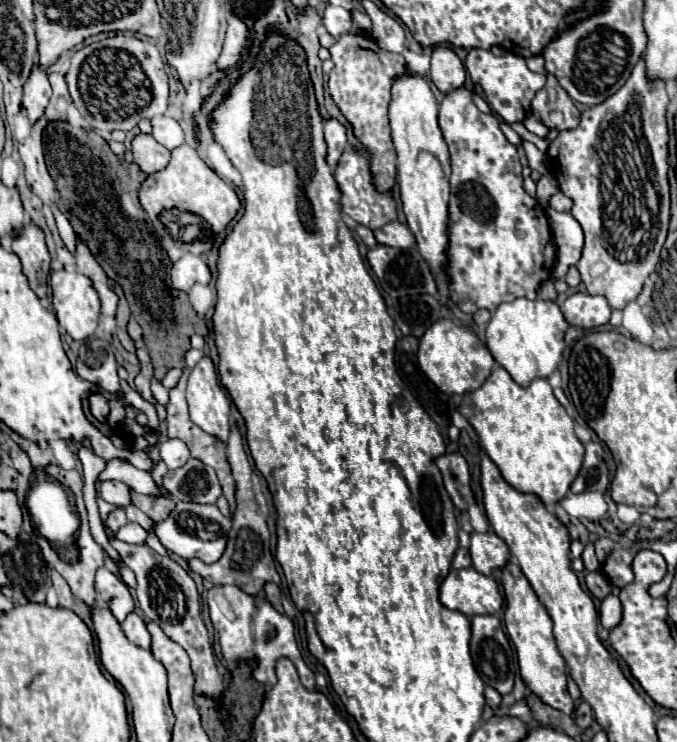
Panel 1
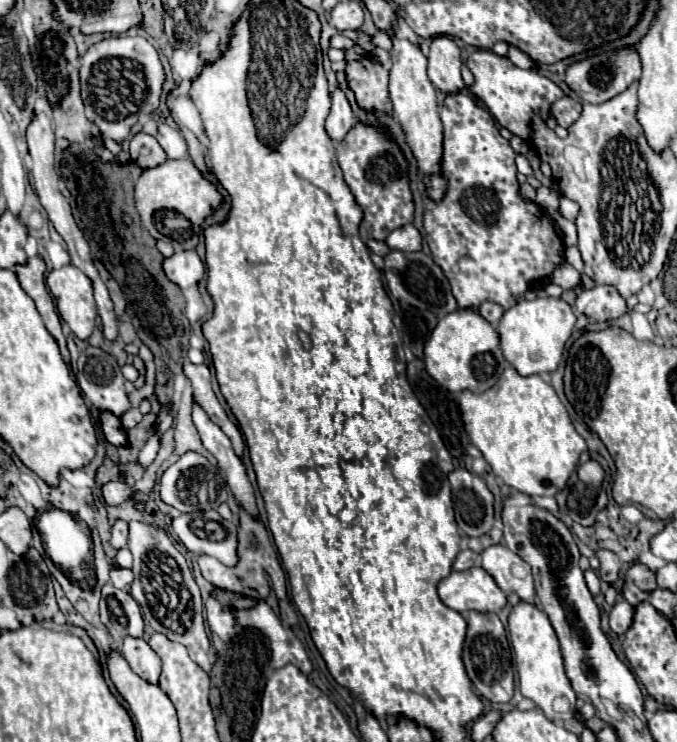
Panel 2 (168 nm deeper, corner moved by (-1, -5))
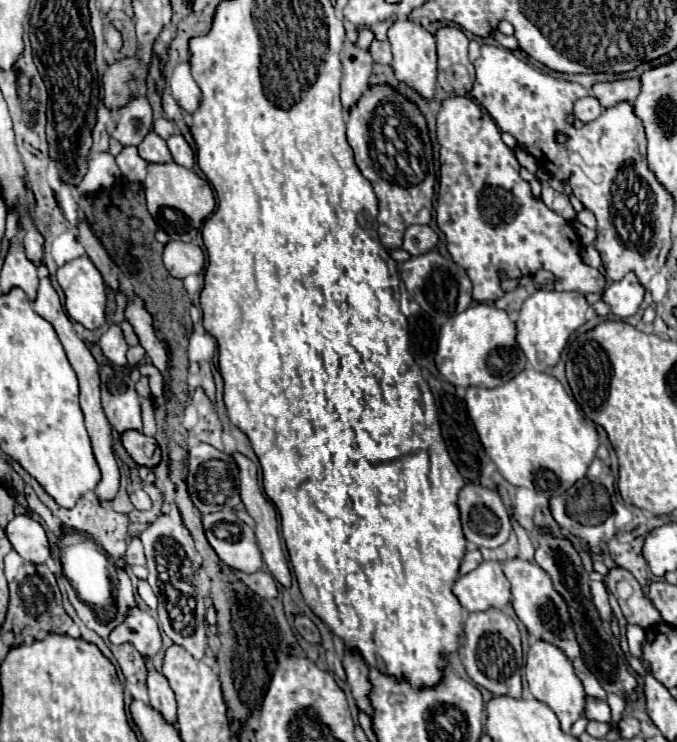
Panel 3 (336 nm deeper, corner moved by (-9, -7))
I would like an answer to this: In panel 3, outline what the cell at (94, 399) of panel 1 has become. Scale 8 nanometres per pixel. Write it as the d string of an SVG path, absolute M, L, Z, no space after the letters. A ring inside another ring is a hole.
M128 430L126 434L122 434L122 442L126 452L132 456L132 460L138 466L146 466L146 468L156 468L160 464L160 446L154 438L138 432L138 430Z

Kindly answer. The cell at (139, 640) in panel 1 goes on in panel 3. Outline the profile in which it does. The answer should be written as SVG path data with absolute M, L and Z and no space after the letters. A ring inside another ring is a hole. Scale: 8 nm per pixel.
M146 662L150 674L148 674L148 694L150 694L150 706L154 710L158 710L162 714L162 718L168 724L176 724L178 716L176 716L176 700L174 700L174 692L170 688L170 684L166 682L166 678L154 670L152 662Z

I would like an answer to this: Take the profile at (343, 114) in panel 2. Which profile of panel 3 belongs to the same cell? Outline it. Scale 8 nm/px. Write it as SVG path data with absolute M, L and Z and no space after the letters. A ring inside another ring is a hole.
M346 22L346 40L344 40L344 48L340 52L340 60L344 66L344 70L342 70L342 104L346 108L350 108L364 94L364 90L368 88L368 82L370 82L372 66L374 66L370 52L358 48L358 44L356 44L358 32L360 32L360 28Z

